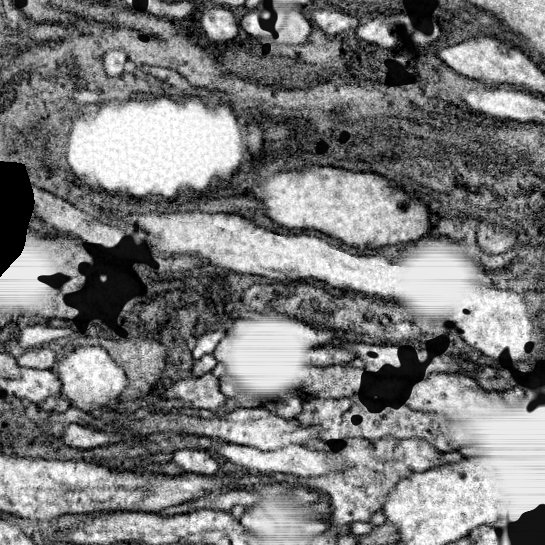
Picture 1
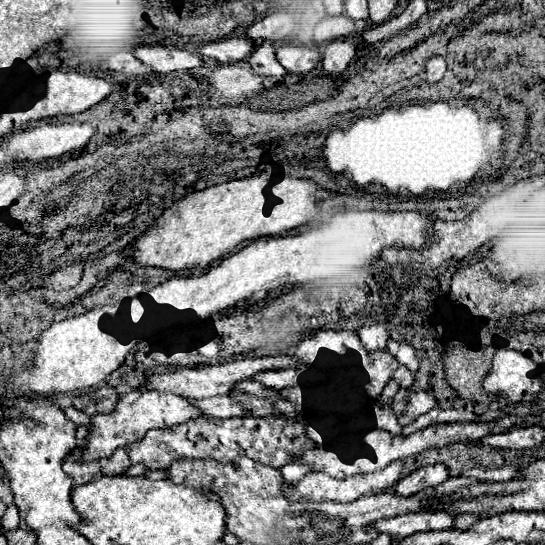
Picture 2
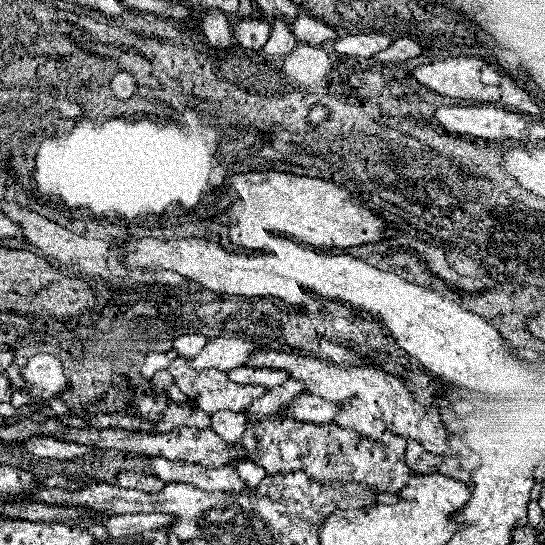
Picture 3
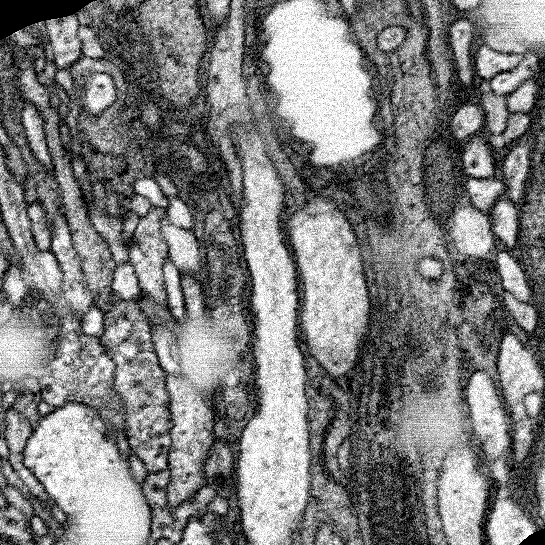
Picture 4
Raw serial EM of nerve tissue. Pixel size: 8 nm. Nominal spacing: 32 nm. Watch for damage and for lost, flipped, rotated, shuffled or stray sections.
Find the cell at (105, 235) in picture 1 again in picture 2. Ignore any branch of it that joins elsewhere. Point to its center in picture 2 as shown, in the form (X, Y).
(450, 240)

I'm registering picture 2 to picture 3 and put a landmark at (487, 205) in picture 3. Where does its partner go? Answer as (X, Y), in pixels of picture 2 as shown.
(47, 226)

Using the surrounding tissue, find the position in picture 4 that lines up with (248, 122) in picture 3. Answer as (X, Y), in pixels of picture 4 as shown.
(395, 199)

